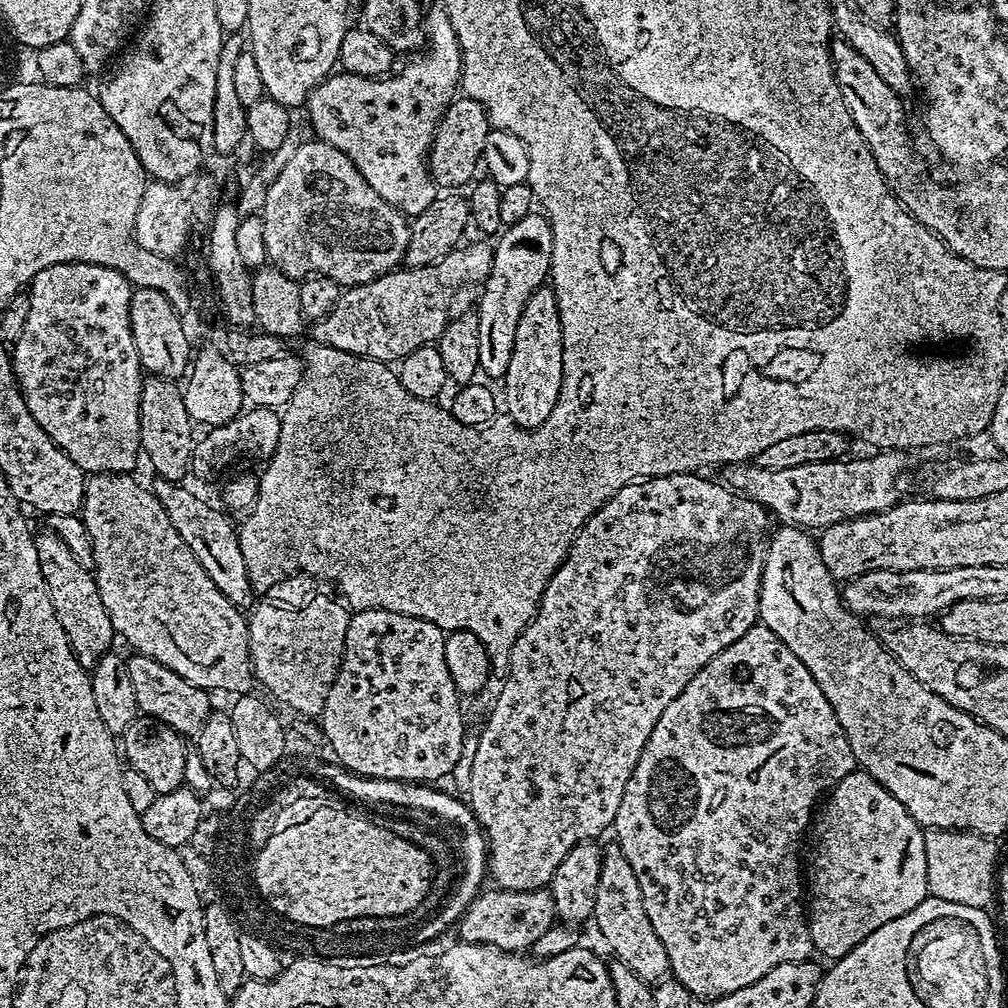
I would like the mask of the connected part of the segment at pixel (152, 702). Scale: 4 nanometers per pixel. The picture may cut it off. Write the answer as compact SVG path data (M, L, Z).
M132 654L132 657L126 660L126 667L130 674L130 682L134 682L137 709L145 717L165 724L168 728L173 728L184 738L199 733L210 711L209 693L205 689L196 688L190 682L186 682L186 678L174 674L172 670L149 656Z

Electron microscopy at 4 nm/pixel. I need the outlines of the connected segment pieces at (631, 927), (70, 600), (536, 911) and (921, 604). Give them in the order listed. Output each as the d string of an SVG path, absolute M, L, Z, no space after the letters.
M609 842L602 848L591 919L596 922L601 938L612 947L612 952L616 955L613 957L634 970L638 978L659 982L669 975L666 946L662 946L658 934L654 934L654 925L646 914L646 906L642 906L642 890L638 886L638 878L634 878L630 862L626 862L620 845L615 842Z
M37 535L34 540L38 550L38 566L42 570L42 578L46 582L46 590L50 594L58 622L62 622L62 630L66 630L66 638L72 643L72 653L81 666L90 670L113 647L110 614L106 614L106 606L102 606L93 573L83 568L74 554L70 554L70 548L60 537L47 535Z
M490 888L471 902L456 925L457 937L465 944L485 944L502 952L529 951L534 942L555 925L553 898L547 889L532 892L505 892Z
M998 565L953 567L942 570L922 571L870 571L849 579L840 590L841 601L853 615L874 616L876 618L898 618L897 620L922 620L937 615L958 601L984 600L986 597L1004 597L1003 592L986 590L994 586L994 570Z

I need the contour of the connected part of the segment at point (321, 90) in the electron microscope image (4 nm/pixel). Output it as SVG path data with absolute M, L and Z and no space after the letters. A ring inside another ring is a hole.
M439 19L433 22L432 32L430 28L432 53L429 56L410 61L400 73L397 71L387 78L329 75L313 92L308 93L306 101L308 120L316 131L313 133L324 143L337 148L341 154L347 156L357 176L364 181L367 191L377 201L385 200L390 207L405 212L408 218L422 214L438 196L438 189L430 179L426 167L426 151L432 143L438 122L444 116L444 109L457 95L460 82L460 48L456 42L456 35L453 34L447 19Z

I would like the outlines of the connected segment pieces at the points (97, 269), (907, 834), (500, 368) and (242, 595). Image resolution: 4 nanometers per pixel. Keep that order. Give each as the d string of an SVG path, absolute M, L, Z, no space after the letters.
M51 264L42 270L32 280L30 285L30 312L22 327L21 336L15 340L10 348L12 373L16 376L16 387L19 388L24 402L34 422L38 422L41 430L53 441L86 474L128 474L135 466L136 459L141 459L140 446L140 386L142 383L142 369L138 350L134 346L128 306L134 288L125 276L113 268L98 266L97 264Z
M860 770L850 773L846 778L837 780L836 786L831 789L827 800L828 805L825 806L824 813L821 816L819 813L814 824L814 832L816 828L816 849L812 852L812 869L809 872L807 869L806 872L806 892L807 895L808 892L812 895L812 904L810 900L810 907L807 909L806 915L808 917L808 929L812 935L813 949L817 953L821 952L822 955L829 956L829 961L835 962L850 950L854 950L854 946L861 944L867 936L874 934L874 930L878 930L878 926L886 926L886 922L894 922L894 918L902 918L902 914L914 910L914 906L918 906L923 900L929 899L930 893L928 891L928 867L926 866L924 850L924 832L921 825L916 823L916 819L904 809L900 802L885 791L880 784L875 783L871 776Z
M529 214L520 222L505 227L495 241L496 249L492 252L492 265L488 268L488 277L484 280L484 289L480 292L480 305L474 308L476 329L478 330L478 368L496 382L503 381L504 371L510 362L514 344L514 330L518 318L527 300L549 279L552 267L552 232L543 215Z
M165 482L157 483L157 485L157 488L154 488L154 495L170 518L170 526L174 526L174 530L178 530L182 542L186 542L186 546L190 546L190 554L194 554L194 558L198 558L202 570L206 570L206 574L210 574L210 582L214 582L214 586L218 586L220 593L235 608L241 610L251 609L254 604L254 593L250 576L246 574L246 560L242 558L240 537L234 524L232 528L231 522L223 516L225 513L219 507L216 509L214 505L207 504L202 497L195 496L190 489L184 488L185 486L177 486L175 483Z

